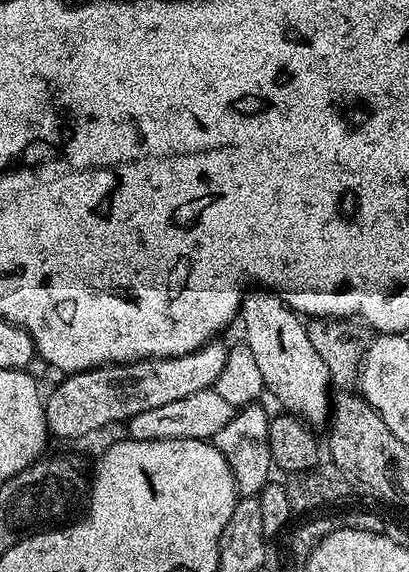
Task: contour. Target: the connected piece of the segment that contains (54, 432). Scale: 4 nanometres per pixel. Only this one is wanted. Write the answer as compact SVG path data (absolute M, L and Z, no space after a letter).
M213 342L204 345L196 352L190 354L182 354L181 356L171 356L170 358L158 358L157 360L133 360L131 364L104 364L101 368L91 368L85 372L73 372L63 377L64 381L53 390L52 393L47 393L46 403L44 405L44 413L46 414L46 422L48 423L48 431L53 437L61 436L64 440L80 440L83 436L88 436L91 432L96 432L99 428L104 428L107 424L116 424L119 422L127 422L134 414L142 414L142 410L154 410L158 406L166 406L166 402L178 402L178 398L187 398L190 394L198 394L198 390L206 390L213 387L219 374L222 373L222 368L226 364L226 358L229 350L229 345Z

